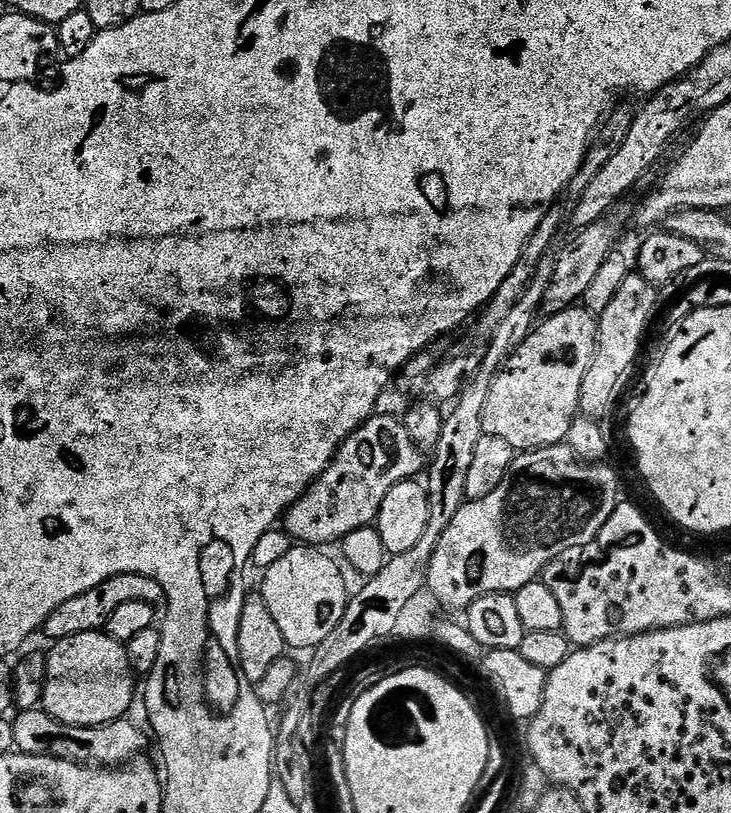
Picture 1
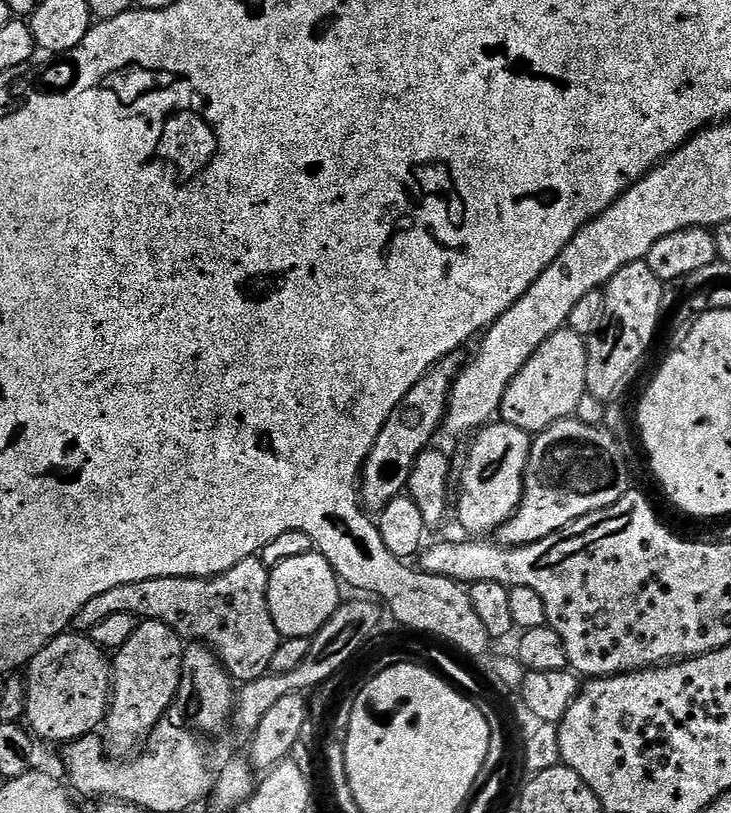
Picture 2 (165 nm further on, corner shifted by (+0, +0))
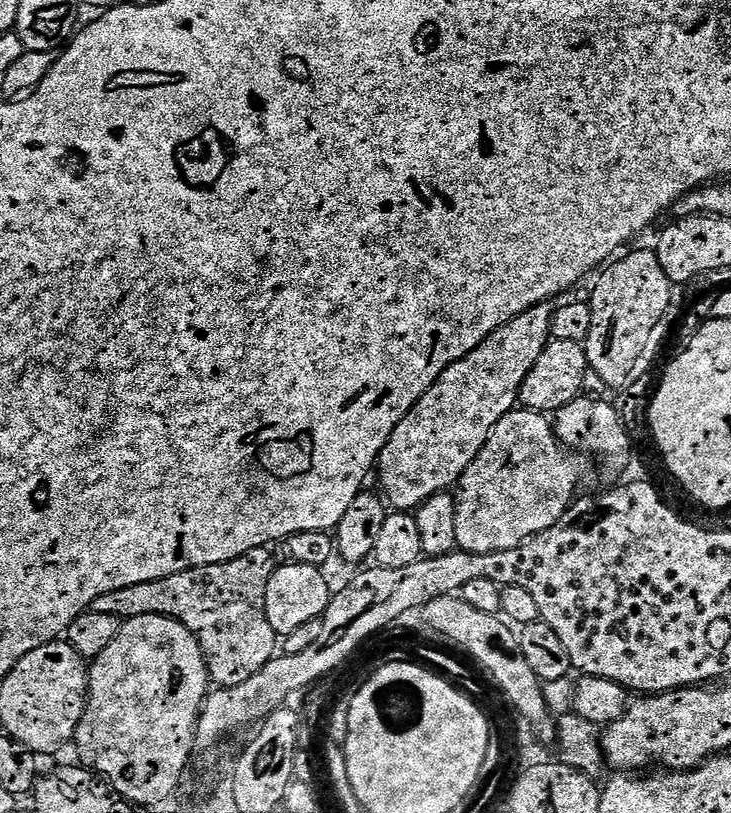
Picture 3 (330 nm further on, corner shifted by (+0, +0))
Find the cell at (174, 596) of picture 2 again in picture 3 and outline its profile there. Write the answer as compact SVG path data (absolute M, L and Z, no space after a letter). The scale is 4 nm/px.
M271 547L255 548L230 562L218 562L210 566L198 566L178 574L170 574L170 578L158 578L154 582L138 582L138 586L122 586L110 594L102 594L93 602L91 611L98 614L114 614L121 621L130 618L142 618L142 614L158 614L169 616L172 620L182 622L194 638L198 638L198 646L204 655L208 667L209 681L216 688L242 686L249 678L254 678L270 662L278 652L278 637L274 626L270 626L270 618L266 618L266 586L270 586L270 578L276 573L278 561Z

